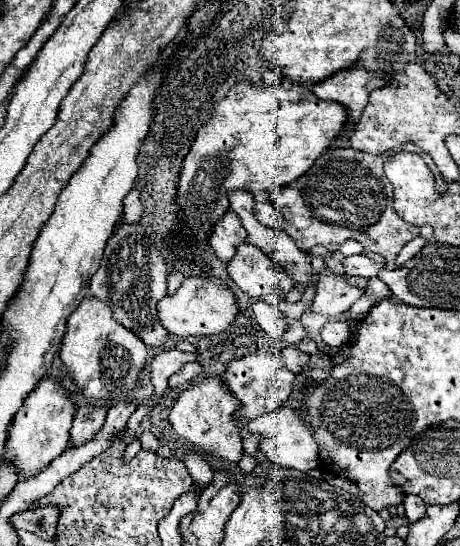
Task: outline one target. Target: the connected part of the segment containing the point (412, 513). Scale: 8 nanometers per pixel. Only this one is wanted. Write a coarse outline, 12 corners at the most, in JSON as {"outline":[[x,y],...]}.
{"outline":[[406,495],[406,517],[412,523],[424,515],[426,503]]}

